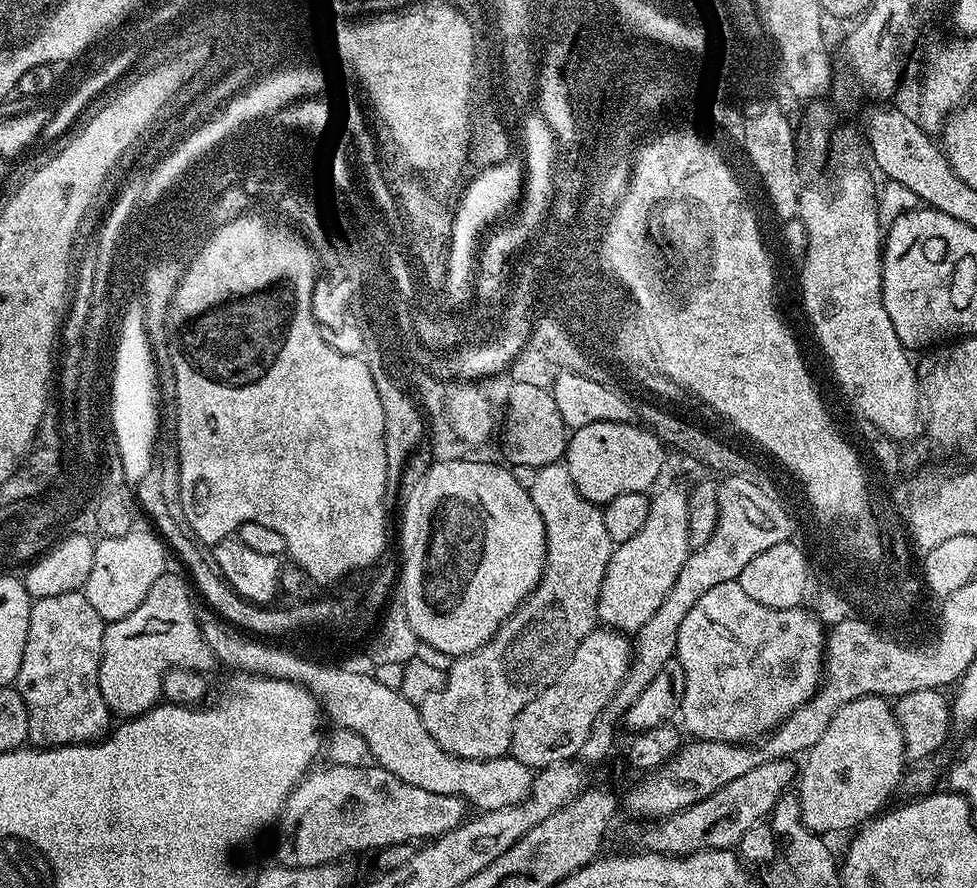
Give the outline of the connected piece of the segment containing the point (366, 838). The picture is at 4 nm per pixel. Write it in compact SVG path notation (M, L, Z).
M329 763L327 767L309 771L284 803L284 811L280 813L278 821L280 833L276 836L276 856L280 859L277 861L283 867L317 868L323 864L343 861L343 856L351 852L371 853L373 850L408 844L411 840L427 842L454 830L462 823L460 815L466 809L466 802L461 796L430 794L430 790L410 786L410 782L402 782L402 778L379 766L368 768Z

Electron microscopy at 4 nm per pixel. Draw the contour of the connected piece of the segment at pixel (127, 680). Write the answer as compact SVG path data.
M171 574L160 576L158 582L150 586L150 594L146 594L138 610L134 610L126 618L111 621L105 627L100 659L100 689L106 698L109 712L113 714L121 712L121 717L124 718L131 718L141 712L149 712L161 699L160 678L170 668L183 666L193 668L195 672L209 671L210 653L206 642L200 638L200 626L199 623L194 622L194 612L192 616L193 593L184 592L185 577L181 576L171 576Z

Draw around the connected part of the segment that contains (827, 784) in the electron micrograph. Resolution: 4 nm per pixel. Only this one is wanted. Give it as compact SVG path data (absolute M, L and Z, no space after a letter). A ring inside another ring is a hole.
M863 696L854 702L846 702L846 706L842 706L842 710L834 714L834 718L830 718L826 734L822 734L822 738L818 738L818 742L814 742L812 749L803 757L802 771L798 776L798 795L802 810L800 821L817 834L851 833L859 829L889 803L887 800L891 798L892 791L901 787L902 777L906 772L904 764L906 765L904 735L896 721L893 705L882 696Z

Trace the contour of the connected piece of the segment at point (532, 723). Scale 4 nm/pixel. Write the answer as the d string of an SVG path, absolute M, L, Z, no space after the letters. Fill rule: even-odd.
M597 627L596 631L582 638L578 650L574 650L574 654L561 670L559 678L546 690L539 692L518 714L512 727L510 755L533 770L543 770L551 764L563 764L579 757L582 742L590 738L594 722L600 717L602 710L606 710L606 706L622 686L628 668L632 664L633 651L633 641L625 633L613 632L611 628Z

